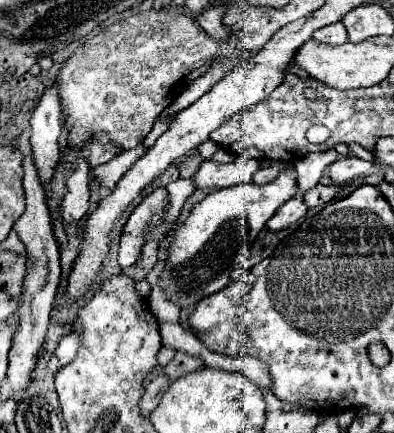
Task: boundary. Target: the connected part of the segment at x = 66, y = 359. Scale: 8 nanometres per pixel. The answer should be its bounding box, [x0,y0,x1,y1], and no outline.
[56,331,80,363]

